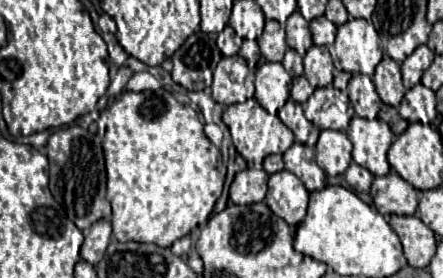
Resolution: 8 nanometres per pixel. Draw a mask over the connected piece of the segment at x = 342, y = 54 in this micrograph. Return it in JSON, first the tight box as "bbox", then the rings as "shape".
{"bbox":[334,18,382,76],"shape":[[[352,18],[346,24],[338,26],[334,48],[342,70],[352,74],[358,72],[372,76],[376,64],[382,60],[378,31],[371,21],[362,18]]]}

